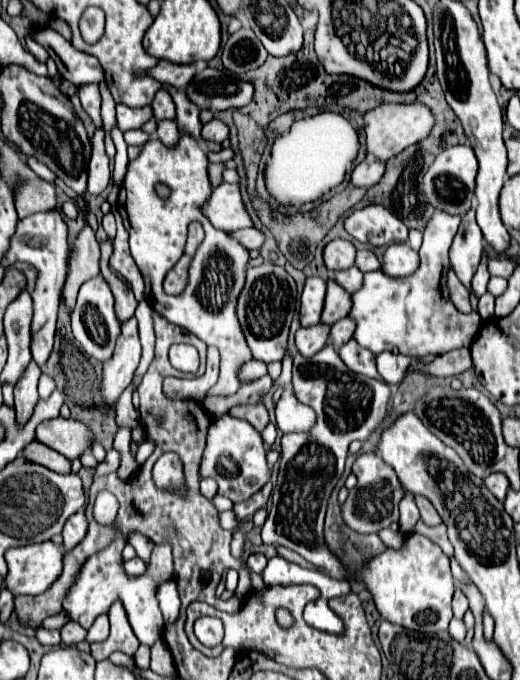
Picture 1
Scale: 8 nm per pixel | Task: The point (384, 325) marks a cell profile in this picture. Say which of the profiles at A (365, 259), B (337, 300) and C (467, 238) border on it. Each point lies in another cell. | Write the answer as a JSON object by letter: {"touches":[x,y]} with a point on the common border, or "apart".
{"A":{"touches":[371,271]},"B":{"touches":[351,304]},"C":{"touches":[452,242]}}

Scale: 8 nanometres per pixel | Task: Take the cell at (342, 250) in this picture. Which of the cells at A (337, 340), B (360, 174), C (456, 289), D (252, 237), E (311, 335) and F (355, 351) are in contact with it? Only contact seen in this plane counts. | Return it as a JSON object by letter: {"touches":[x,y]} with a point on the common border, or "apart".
{"A":"apart","B":"apart","C":"apart","D":"apart","E":"apart","F":"apart"}

